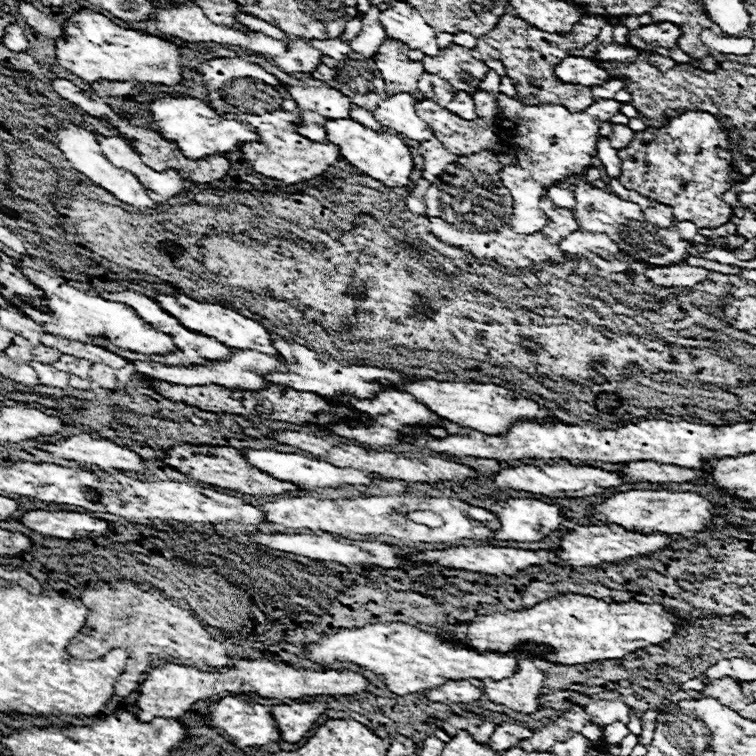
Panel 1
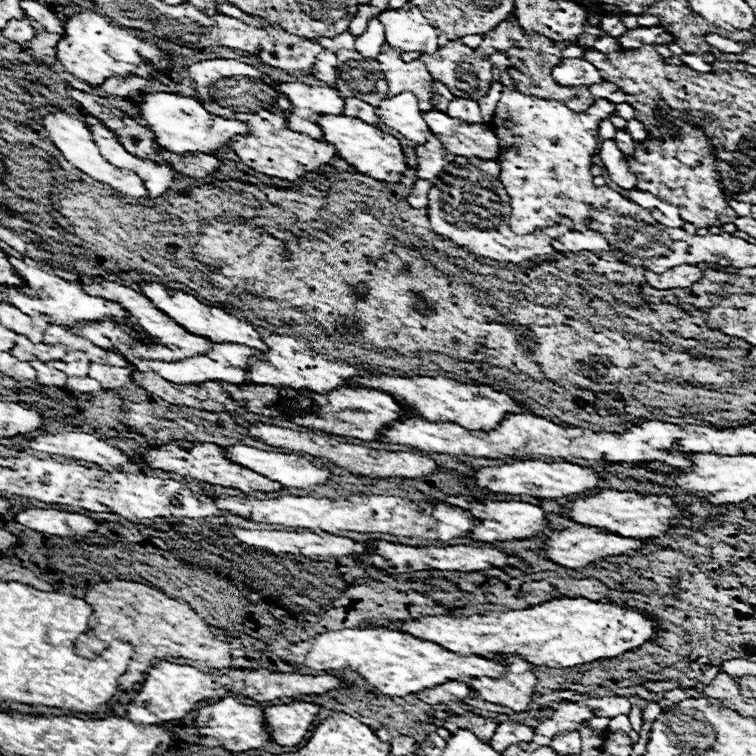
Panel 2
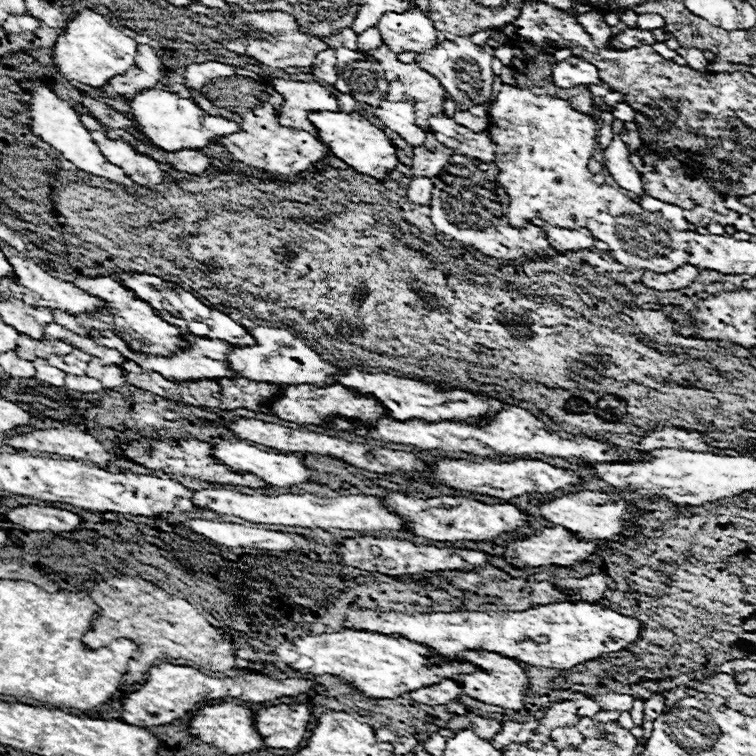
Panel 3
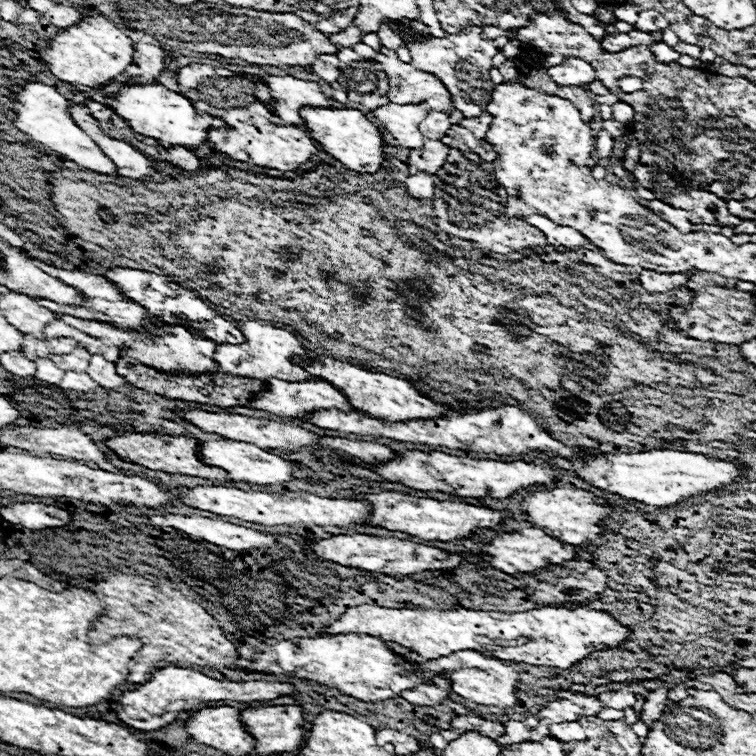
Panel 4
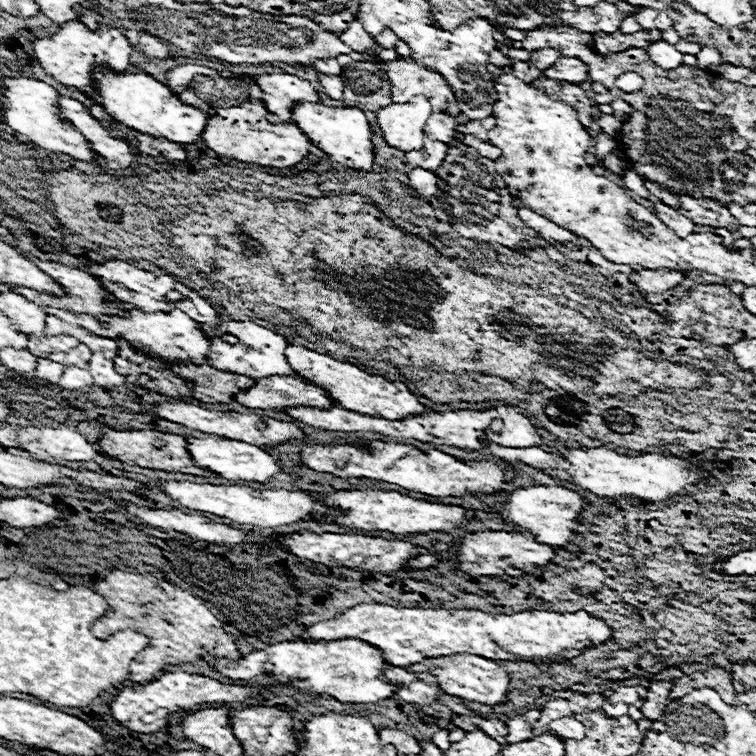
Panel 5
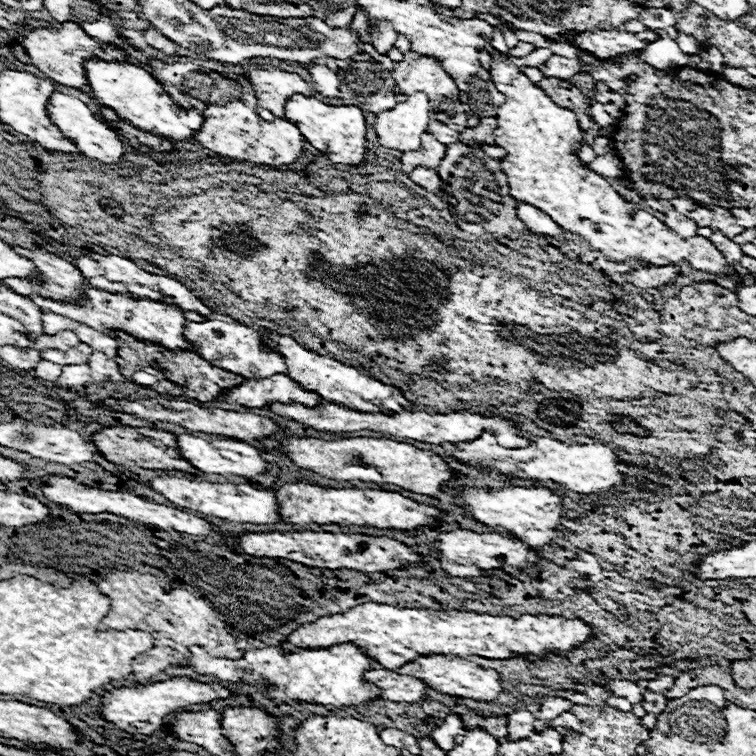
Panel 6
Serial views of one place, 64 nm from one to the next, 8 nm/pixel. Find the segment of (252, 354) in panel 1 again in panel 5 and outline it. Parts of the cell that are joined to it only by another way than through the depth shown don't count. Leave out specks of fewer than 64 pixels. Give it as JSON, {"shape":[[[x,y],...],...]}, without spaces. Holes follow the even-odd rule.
{"shape":[[[120,302],[126,316],[88,316],[88,314],[74,314],[70,310],[58,310],[46,304],[40,304],[46,314],[60,316],[62,320],[68,320],[72,324],[80,324],[82,328],[88,328],[90,332],[96,332],[100,336],[124,336],[126,340],[132,340],[136,348],[144,348],[146,352],[152,352],[154,356],[164,356],[164,360],[196,360],[196,364],[206,362],[204,352],[208,352],[208,340],[202,336],[200,330],[194,328],[194,322],[190,316],[186,316],[180,310],[172,312],[144,312],[140,308],[134,308],[126,302]]]}

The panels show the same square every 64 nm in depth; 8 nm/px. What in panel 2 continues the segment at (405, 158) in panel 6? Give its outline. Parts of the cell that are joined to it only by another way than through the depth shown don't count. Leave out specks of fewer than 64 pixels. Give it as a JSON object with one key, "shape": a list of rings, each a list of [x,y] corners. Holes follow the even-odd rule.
{"shape":[[[430,136],[424,144],[416,146],[416,158],[418,158],[416,166],[418,178],[434,180],[444,170],[446,164],[454,162],[456,156],[452,156],[434,136]]]}

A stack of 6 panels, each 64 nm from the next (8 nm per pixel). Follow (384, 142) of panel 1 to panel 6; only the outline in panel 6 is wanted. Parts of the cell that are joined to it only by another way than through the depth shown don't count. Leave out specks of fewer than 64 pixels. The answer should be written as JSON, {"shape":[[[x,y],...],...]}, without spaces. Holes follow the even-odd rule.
{"shape":[[[290,96],[284,104],[286,120],[292,120],[302,136],[334,164],[360,164],[366,152],[366,120],[358,106],[332,106],[314,96]]]}

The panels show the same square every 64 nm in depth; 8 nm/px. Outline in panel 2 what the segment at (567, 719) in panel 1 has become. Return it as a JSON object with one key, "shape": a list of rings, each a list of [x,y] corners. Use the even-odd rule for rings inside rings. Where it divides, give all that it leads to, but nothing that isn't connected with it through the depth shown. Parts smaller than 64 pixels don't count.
{"shape":[[[562,702],[552,712],[548,722],[552,724],[552,732],[576,730],[580,722],[590,720],[592,716],[594,716],[594,710],[590,706],[586,706],[586,702]]]}

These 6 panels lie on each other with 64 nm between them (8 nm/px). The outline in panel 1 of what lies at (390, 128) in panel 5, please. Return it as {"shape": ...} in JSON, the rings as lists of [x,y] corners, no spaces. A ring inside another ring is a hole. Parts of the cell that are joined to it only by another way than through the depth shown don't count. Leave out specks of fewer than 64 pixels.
{"shape":[[[400,92],[400,94],[394,94],[386,100],[382,100],[380,106],[374,110],[374,116],[376,116],[376,120],[380,120],[382,126],[396,130],[396,132],[408,136],[410,140],[424,142],[424,140],[432,138],[432,130],[416,114],[414,98],[408,92]]]}

